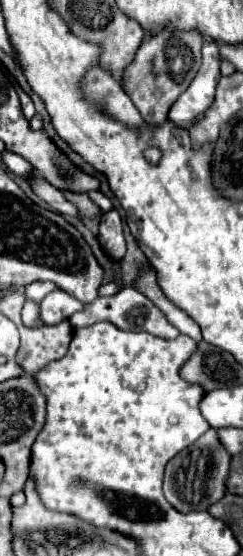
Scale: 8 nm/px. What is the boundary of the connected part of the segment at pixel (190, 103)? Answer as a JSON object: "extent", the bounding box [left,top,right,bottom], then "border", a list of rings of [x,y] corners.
{"extent":[169,37,221,127],"border":[[[207,37],[203,43],[203,63],[201,63],[199,73],[191,81],[189,89],[183,95],[179,95],[179,99],[171,107],[169,117],[177,125],[187,127],[209,109],[209,105],[213,103],[213,97],[215,97],[217,81],[221,79],[219,63],[221,63],[219,45],[217,45],[217,41]]]}

